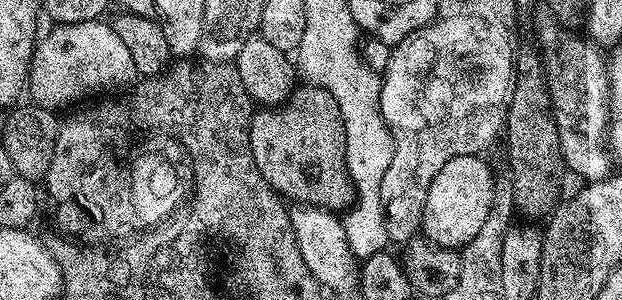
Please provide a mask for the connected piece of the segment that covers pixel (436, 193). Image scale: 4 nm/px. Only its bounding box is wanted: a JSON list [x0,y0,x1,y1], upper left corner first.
[424,155,495,249]

